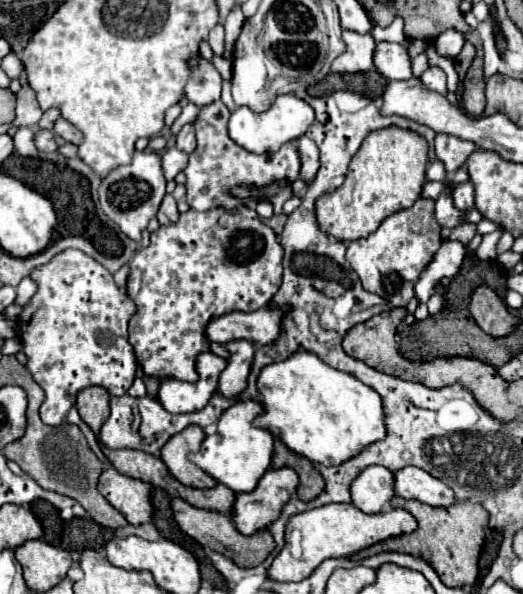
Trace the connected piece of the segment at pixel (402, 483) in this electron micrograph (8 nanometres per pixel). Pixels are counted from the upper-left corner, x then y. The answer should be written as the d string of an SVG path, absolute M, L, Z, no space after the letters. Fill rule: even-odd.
M405 467L395 473L395 493L431 507L451 507L457 501L451 487L419 467Z

